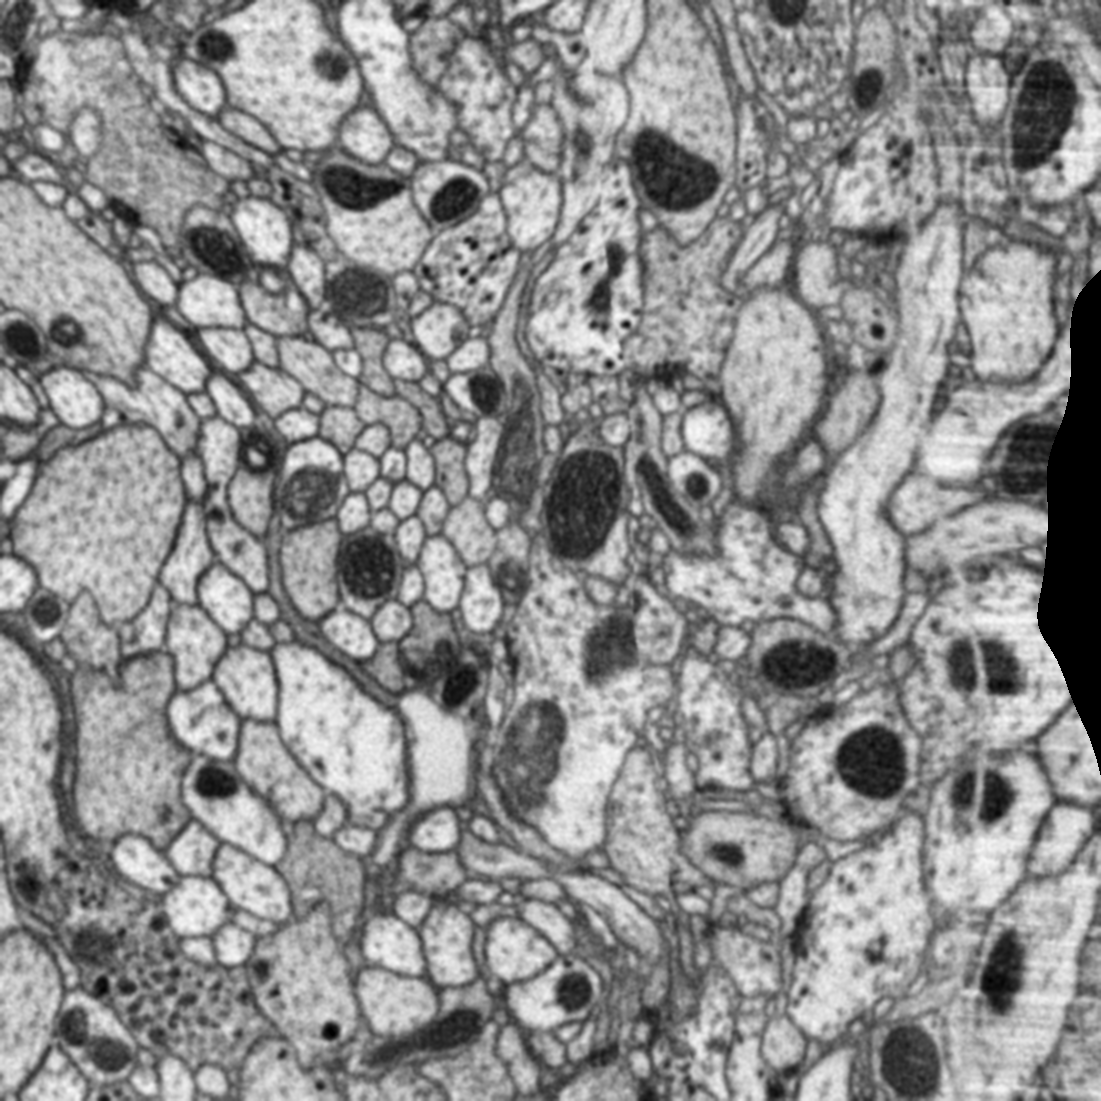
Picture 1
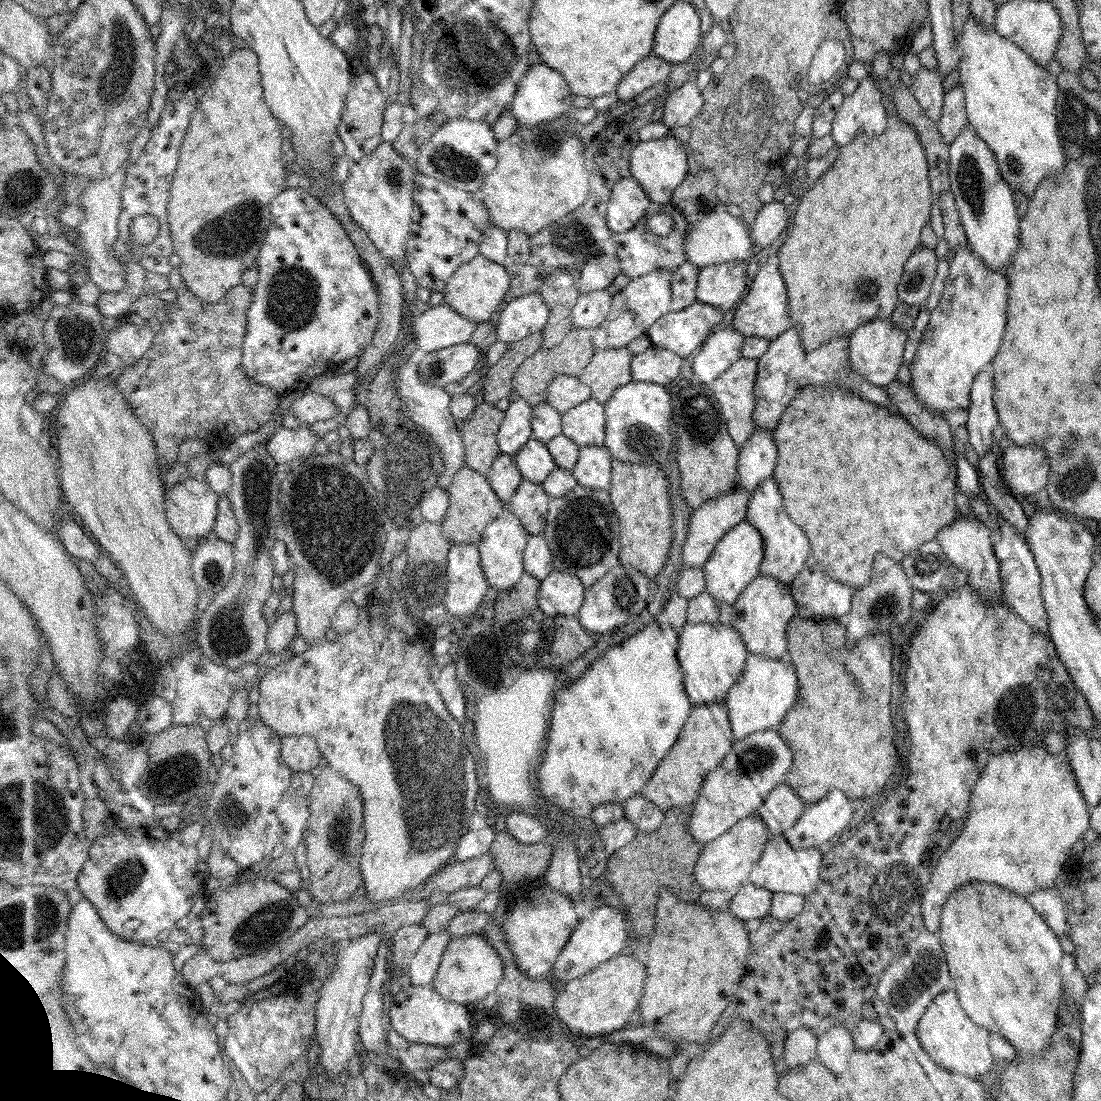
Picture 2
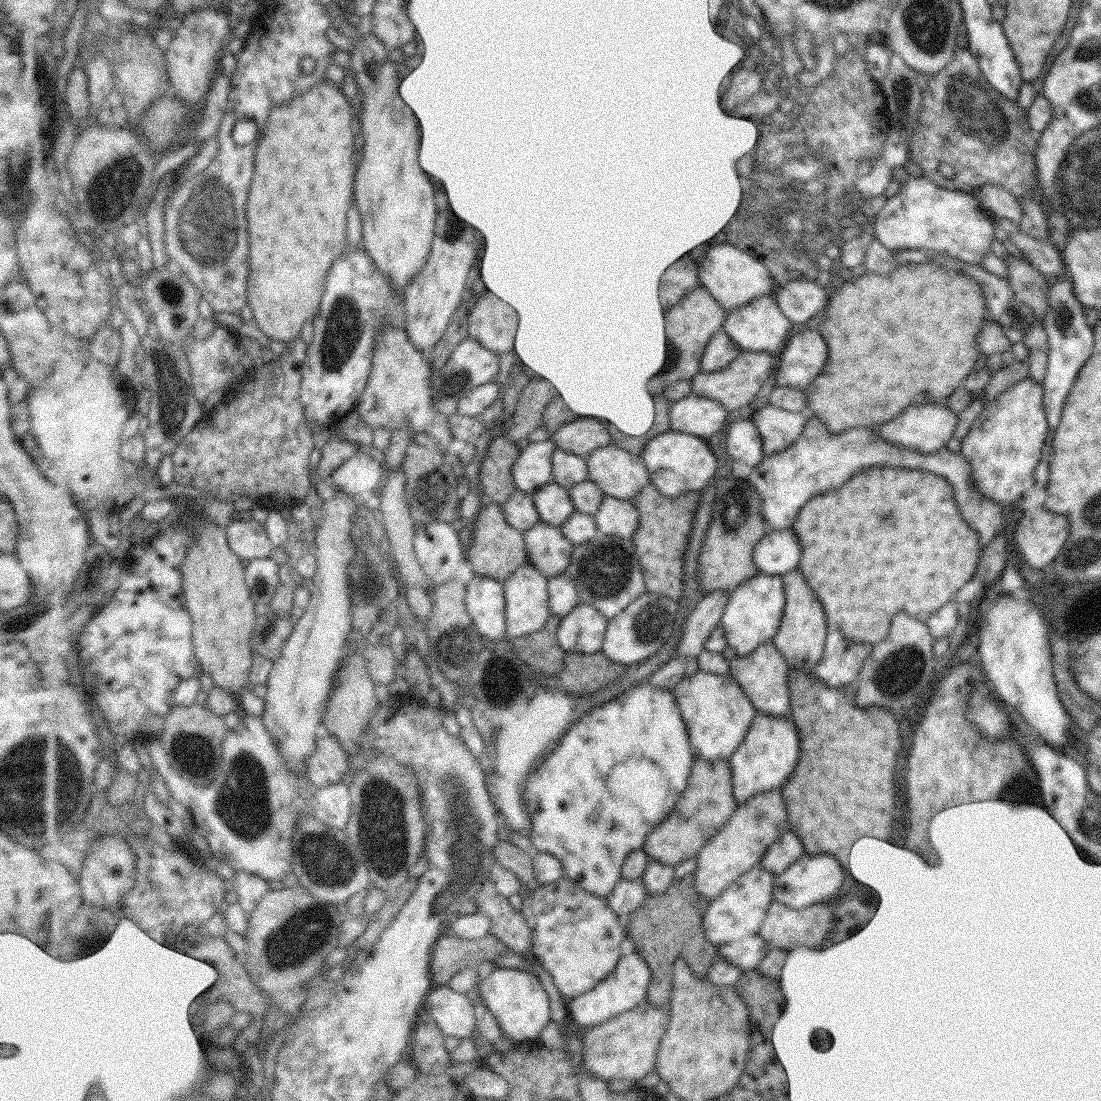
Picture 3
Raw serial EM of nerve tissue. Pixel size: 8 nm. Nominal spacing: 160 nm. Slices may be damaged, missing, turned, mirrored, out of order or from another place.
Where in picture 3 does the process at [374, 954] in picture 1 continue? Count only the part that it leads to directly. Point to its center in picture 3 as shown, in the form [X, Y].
[627, 987]

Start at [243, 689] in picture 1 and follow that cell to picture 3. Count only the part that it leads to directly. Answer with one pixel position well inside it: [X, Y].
[717, 712]

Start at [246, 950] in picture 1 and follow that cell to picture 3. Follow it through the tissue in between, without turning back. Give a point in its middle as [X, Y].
[745, 954]

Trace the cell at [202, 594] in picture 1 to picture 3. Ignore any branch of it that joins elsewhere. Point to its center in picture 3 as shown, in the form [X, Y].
[752, 615]

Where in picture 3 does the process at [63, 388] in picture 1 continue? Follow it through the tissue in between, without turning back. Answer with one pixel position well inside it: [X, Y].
[925, 427]

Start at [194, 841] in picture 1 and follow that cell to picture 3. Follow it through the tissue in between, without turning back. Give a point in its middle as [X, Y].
[789, 848]

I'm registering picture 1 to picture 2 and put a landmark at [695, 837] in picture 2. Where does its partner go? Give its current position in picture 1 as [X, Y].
[295, 867]

